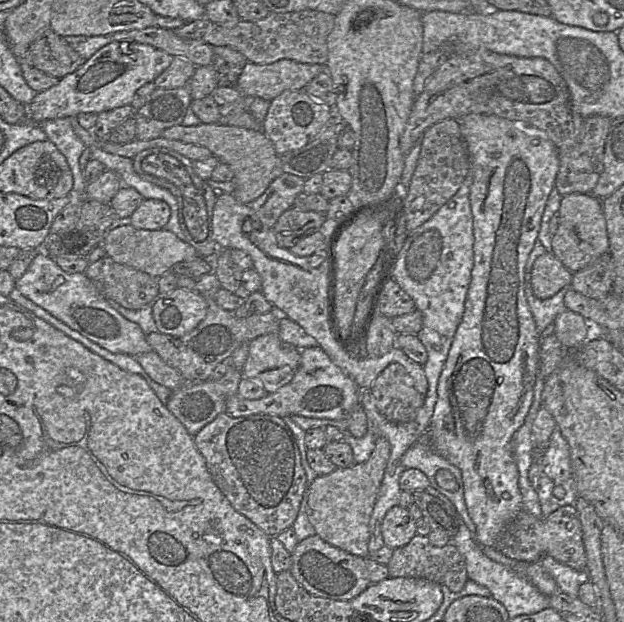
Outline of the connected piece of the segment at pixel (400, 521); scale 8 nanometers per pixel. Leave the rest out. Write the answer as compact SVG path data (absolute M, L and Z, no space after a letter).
M395 505L384 516L381 533L386 546L392 549L405 546L417 533L416 521L408 508Z

